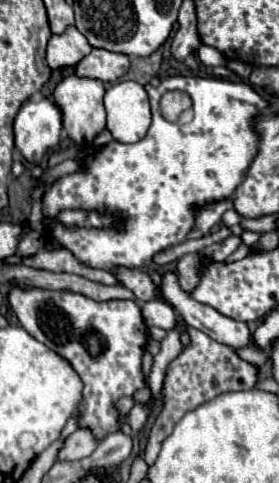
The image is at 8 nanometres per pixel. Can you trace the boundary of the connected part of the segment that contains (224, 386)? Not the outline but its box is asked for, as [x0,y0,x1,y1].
[144,328,258,466]

